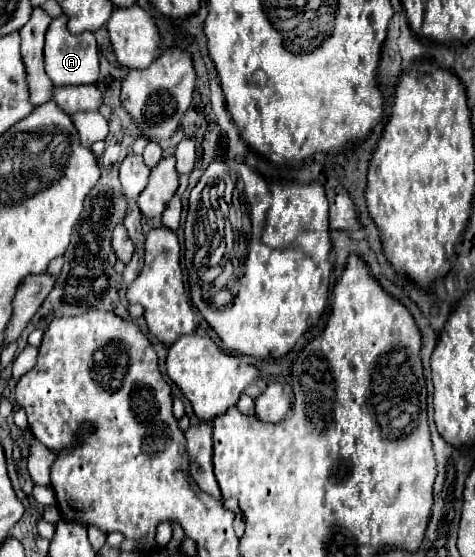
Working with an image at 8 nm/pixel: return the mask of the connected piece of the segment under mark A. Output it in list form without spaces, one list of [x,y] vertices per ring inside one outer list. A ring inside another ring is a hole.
[[[58,16],[50,22],[46,30],[46,46],[44,46],[44,60],[46,60],[46,74],[52,84],[66,84],[66,86],[80,86],[80,84],[94,84],[98,78],[98,46],[92,32],[82,34],[80,38],[70,34],[66,28],[66,18]]]

